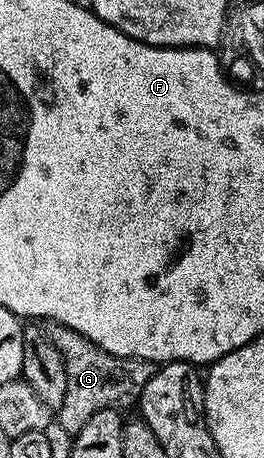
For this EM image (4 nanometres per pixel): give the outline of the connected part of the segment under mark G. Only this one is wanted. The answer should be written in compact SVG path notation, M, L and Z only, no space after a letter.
M51 323L45 329L48 339L57 351L61 351L61 359L65 363L65 399L57 411L57 425L68 435L74 435L97 415L97 411L118 409L127 411L139 400L145 383L154 375L156 366L149 361L136 357L118 357L93 343L85 335L73 331L73 327L65 327Z

